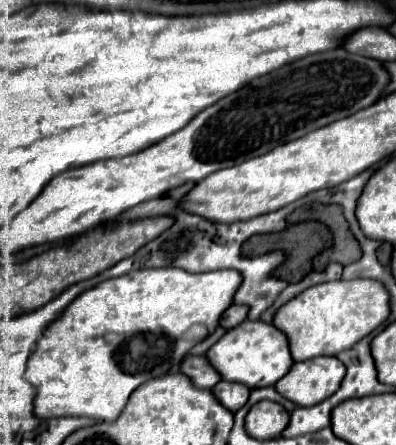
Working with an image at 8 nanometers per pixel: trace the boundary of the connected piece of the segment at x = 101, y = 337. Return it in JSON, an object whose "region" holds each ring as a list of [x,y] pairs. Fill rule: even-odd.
{"region":[[[178,267],[160,269],[140,269],[130,271],[122,277],[106,279],[96,287],[80,293],[62,313],[54,319],[36,351],[26,363],[26,381],[36,387],[34,415],[40,419],[52,417],[90,417],[96,421],[116,421],[116,417],[126,407],[130,393],[154,379],[164,375],[174,363],[178,363],[188,353],[188,339],[184,333],[192,325],[206,325],[214,329],[220,315],[232,305],[234,293],[242,283],[242,275],[232,269],[208,271],[208,273],[188,273]]]}

